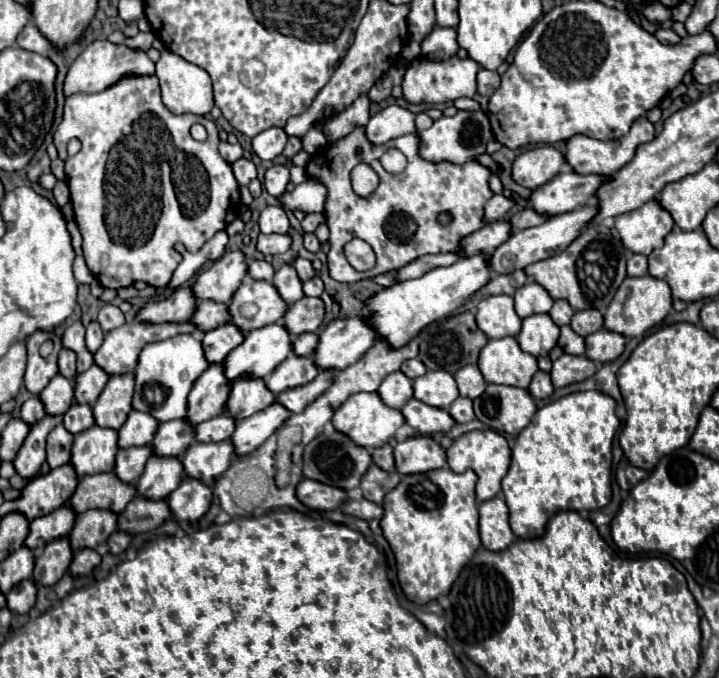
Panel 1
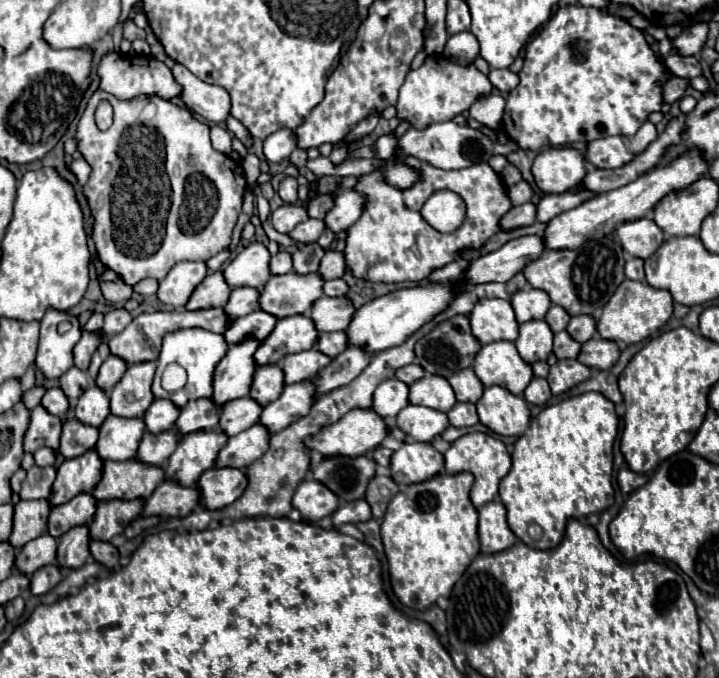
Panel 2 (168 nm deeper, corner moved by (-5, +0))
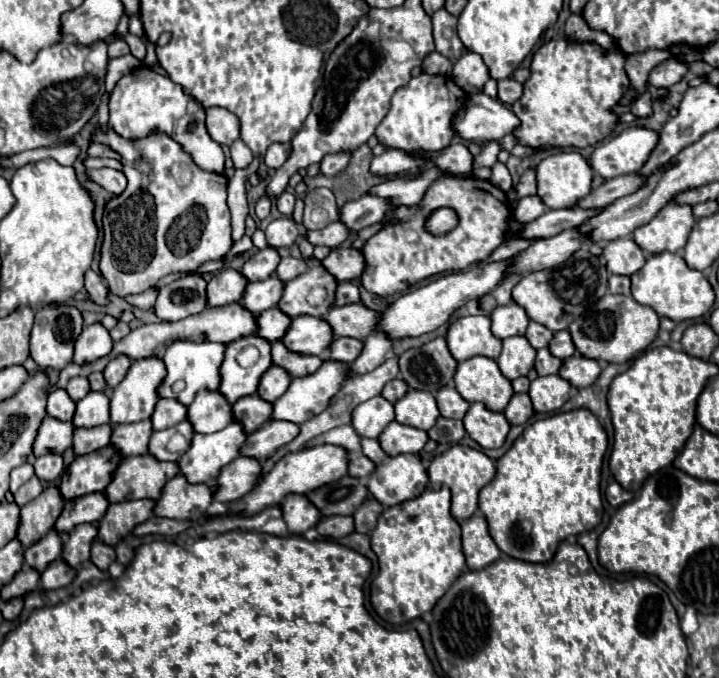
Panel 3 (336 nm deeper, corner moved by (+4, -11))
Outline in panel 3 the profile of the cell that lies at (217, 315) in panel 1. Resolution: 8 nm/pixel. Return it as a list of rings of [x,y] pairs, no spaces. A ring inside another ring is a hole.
[[[265,278],[259,282],[251,282],[249,288],[245,288],[245,296],[241,298],[241,304],[245,304],[245,308],[253,308],[253,312],[261,314],[267,308],[277,306],[277,302],[283,296],[283,288],[285,282],[279,278]]]

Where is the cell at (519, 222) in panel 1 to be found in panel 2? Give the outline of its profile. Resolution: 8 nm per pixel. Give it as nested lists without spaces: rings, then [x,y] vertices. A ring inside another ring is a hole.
[[[566,191],[560,195],[546,195],[540,199],[536,207],[536,221],[546,223],[564,211],[578,207],[588,197],[592,197],[592,193],[586,193],[586,191]]]

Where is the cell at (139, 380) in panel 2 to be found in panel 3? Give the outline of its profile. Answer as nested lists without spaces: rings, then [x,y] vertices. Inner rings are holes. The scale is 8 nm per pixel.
[[[161,358],[135,360],[111,394],[111,422],[129,424],[151,418],[159,400],[157,388],[163,382],[167,370]]]

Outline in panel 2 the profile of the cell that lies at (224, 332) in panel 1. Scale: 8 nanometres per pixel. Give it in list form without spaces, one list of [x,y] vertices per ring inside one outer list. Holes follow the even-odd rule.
[[[254,311],[246,317],[230,321],[228,329],[222,335],[228,345],[238,345],[248,339],[262,341],[262,337],[268,337],[270,329],[274,329],[274,321],[276,321],[276,317],[270,317],[270,313]]]

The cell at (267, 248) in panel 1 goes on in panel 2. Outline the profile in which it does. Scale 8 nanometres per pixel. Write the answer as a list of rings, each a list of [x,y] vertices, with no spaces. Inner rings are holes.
[[[306,219],[306,221],[298,223],[288,235],[290,235],[292,241],[306,245],[306,243],[318,241],[318,237],[320,237],[322,231],[324,231],[324,225],[322,225],[320,219]]]

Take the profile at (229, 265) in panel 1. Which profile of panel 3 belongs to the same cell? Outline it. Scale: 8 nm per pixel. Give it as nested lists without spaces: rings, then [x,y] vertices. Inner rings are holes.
[[[265,248],[265,250],[255,252],[253,258],[249,258],[245,262],[241,272],[247,276],[249,282],[253,282],[253,280],[265,280],[265,278],[275,274],[279,262],[281,262],[279,252],[275,248]]]

